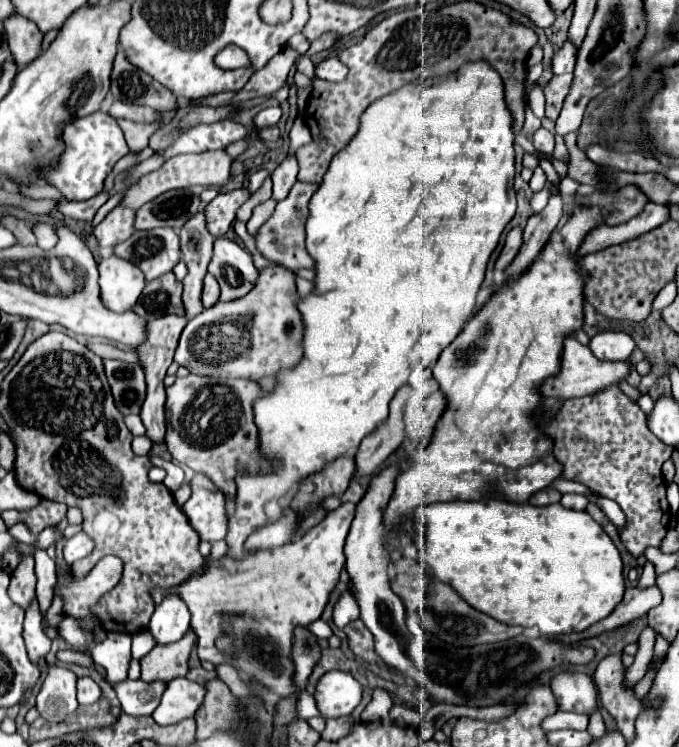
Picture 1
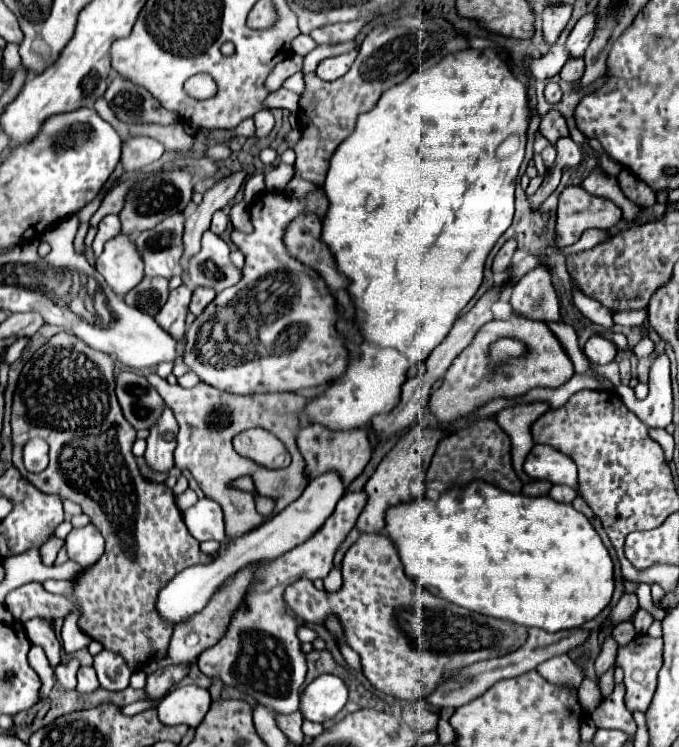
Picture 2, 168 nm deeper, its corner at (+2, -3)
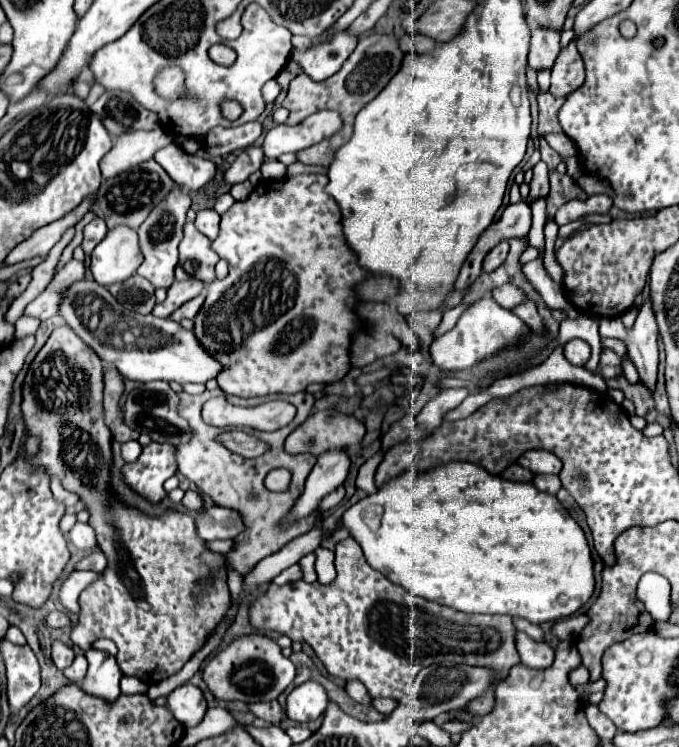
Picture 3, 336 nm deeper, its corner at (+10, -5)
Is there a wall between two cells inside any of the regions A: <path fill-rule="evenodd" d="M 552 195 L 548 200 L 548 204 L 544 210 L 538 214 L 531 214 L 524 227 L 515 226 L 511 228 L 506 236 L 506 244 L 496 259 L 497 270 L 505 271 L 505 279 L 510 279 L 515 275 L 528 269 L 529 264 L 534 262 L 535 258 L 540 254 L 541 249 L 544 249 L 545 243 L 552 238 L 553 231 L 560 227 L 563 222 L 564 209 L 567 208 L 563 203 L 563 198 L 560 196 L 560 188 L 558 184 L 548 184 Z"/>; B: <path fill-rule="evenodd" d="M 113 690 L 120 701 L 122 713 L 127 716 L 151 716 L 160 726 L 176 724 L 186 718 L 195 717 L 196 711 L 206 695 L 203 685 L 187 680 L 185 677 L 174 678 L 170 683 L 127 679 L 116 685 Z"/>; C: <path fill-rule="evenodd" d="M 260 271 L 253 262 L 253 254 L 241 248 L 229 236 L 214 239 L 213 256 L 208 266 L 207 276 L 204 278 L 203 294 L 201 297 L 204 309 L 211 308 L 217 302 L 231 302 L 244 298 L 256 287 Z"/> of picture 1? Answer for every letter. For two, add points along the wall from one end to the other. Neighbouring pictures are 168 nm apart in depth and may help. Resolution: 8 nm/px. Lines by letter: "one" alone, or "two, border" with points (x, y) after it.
A: two, border (523, 227), (521, 245), (505, 271)
B: two, border (167, 683), (161, 693), (158, 705), (151, 715)
C: two, border (208, 273), (215, 278), (219, 286), (219, 301)

